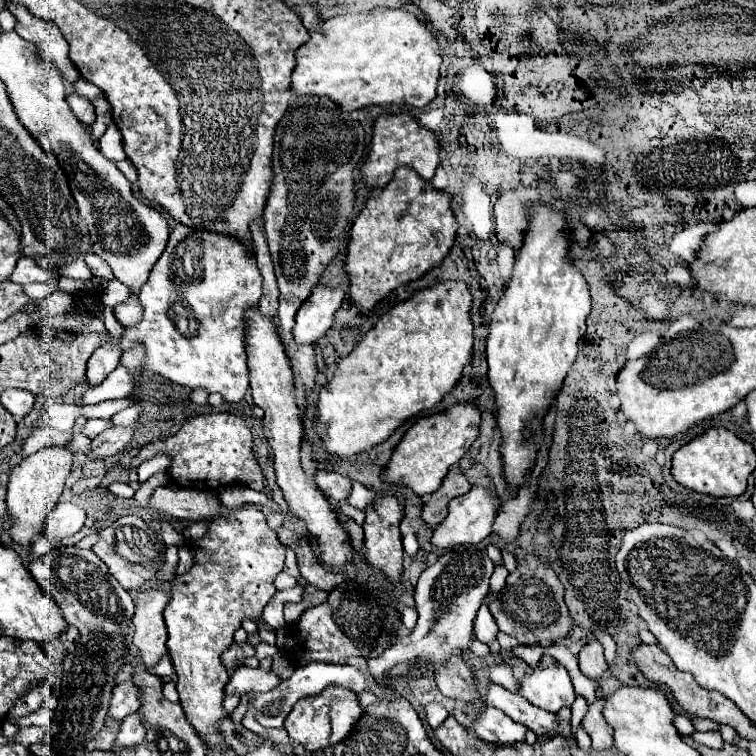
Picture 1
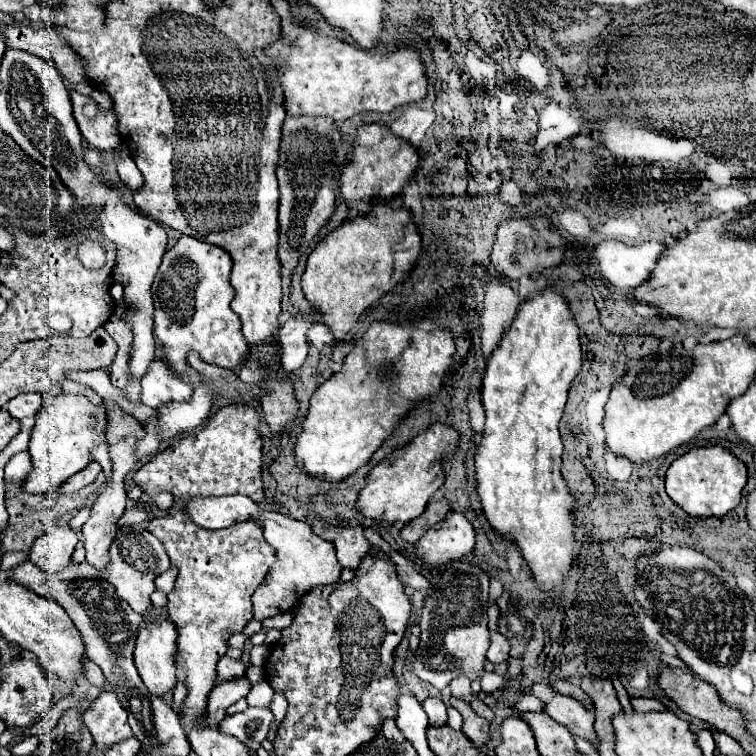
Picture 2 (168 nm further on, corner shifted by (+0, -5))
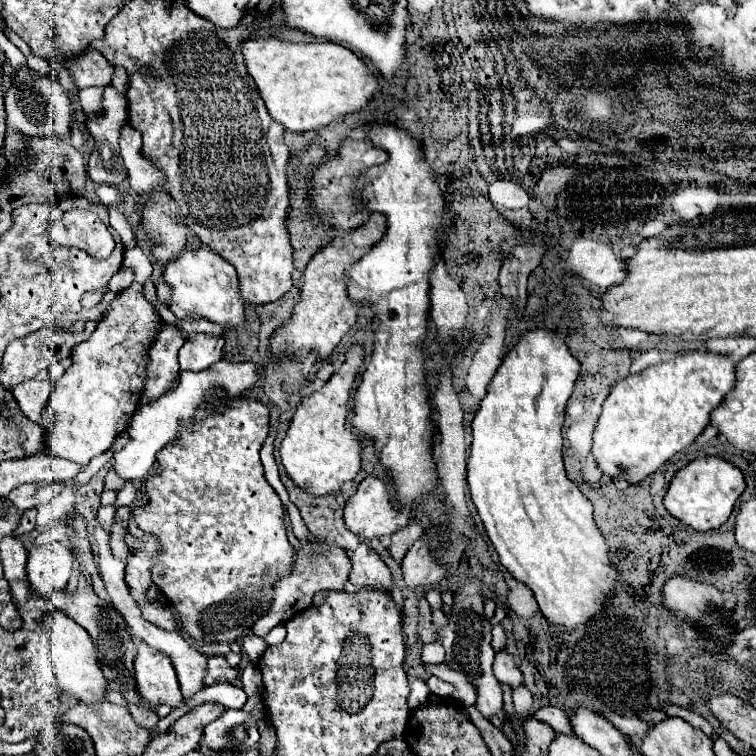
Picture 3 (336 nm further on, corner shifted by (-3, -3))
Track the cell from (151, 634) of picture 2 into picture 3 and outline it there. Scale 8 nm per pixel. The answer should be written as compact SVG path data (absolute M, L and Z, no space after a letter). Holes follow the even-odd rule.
M145 642L139 644L135 656L135 684L137 694L151 708L161 704L181 708L185 704L171 660Z

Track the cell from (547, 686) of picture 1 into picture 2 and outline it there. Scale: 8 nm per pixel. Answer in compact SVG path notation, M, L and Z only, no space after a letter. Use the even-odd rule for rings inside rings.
M556 692L556 696L544 704L544 712L554 718L558 724L566 726L572 734L578 734L584 740L598 740L594 732L594 714L588 712L572 696Z

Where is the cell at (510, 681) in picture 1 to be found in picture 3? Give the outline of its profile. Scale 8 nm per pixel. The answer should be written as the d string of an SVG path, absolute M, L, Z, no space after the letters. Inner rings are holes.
M547 706L547 708L537 710L537 712L535 712L535 718L541 720L541 722L547 722L549 726L553 726L555 732L561 732L561 734L573 734L569 716L567 716L563 710L557 710L557 708L553 708L553 706Z

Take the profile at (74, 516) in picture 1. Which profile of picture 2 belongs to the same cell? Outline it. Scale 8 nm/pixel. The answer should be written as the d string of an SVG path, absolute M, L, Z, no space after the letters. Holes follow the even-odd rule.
M58 522L40 538L36 538L34 546L30 548L30 562L34 562L46 574L54 574L56 570L68 566L76 544L76 530L68 522Z

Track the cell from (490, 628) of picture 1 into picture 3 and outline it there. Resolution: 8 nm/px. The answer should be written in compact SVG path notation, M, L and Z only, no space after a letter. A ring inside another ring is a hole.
M505 650L495 654L495 662L493 662L493 672L497 676L497 680L501 684L507 684L511 688L517 688L523 684L523 674L519 672L519 668L515 666L511 654L507 654Z

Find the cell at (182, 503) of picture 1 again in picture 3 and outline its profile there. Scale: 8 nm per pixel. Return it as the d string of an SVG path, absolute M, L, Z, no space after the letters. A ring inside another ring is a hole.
M311 536L311 544L301 544L301 548L303 550L297 554L297 564L295 564L293 572L287 578L279 580L279 584L275 584L275 596L273 596L273 604L271 604L269 612L251 626L255 636L267 636L271 632L271 628L275 628L277 624L285 624L287 620L291 620L293 616L297 616L299 612L309 608L315 592L343 590L347 576L351 572L351 562L349 562L345 550L341 550L339 546L327 546L325 542L315 540L313 536Z

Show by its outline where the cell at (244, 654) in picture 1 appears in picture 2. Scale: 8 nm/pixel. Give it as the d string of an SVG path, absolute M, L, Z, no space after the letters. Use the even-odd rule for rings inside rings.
M222 656L218 666L218 678L216 682L222 684L222 682L228 682L228 680L236 680L236 678L242 678L244 672L246 672L246 664L242 660L234 660L230 656Z

